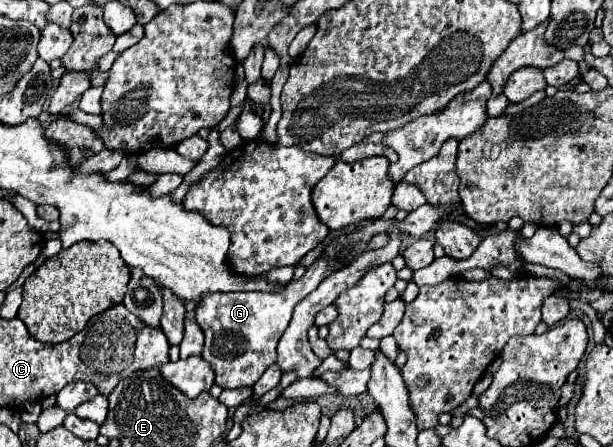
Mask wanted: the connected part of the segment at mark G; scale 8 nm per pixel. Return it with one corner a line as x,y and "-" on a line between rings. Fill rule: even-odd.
318,257
304,273
302,279
290,281
280,293
210,293
204,295
202,303
196,307
196,321
206,335
206,345
202,357
212,365
216,379
214,383
222,389
234,387
252,387
260,375
276,363
276,345
282,333
286,331
294,307
308,293
312,293
318,283
328,275
326,259
-
230,353
230,355
218,355

